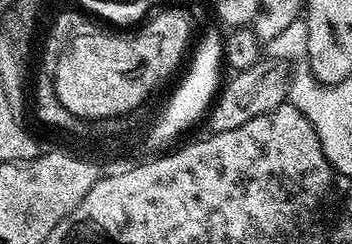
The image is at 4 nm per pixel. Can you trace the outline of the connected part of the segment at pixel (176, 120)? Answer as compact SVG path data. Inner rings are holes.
M220 27L207 29L201 40L194 45L188 64L189 68L184 74L181 82L170 96L163 112L149 124L146 129L147 146L153 151L150 153L159 154L172 147L171 142L177 136L189 129L196 121L197 123L208 113L216 99L217 93L223 82L221 70L225 68L224 63L224 33ZM218 28L218 29L217 29ZM200 40L200 41L199 41ZM198 43L198 44L197 44Z

